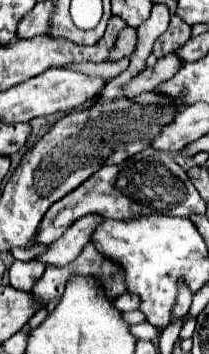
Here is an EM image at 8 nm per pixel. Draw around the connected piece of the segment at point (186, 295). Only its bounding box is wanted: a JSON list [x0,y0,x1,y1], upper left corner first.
[172,285,192,321]

